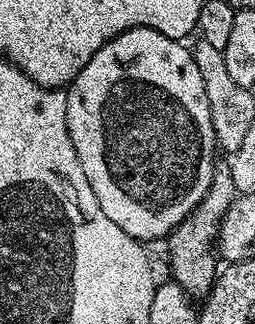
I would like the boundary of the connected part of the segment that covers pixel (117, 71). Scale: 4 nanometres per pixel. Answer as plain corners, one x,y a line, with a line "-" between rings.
129,28
110,42
106,42
102,50
98,50
98,54
94,54
94,58
90,58
86,66
82,66
80,73
66,89
66,126
70,130
70,142
74,142
74,150
82,162
82,174
86,174
90,190
94,190
94,198
98,198
102,214
106,214
106,218
110,218
110,222
114,222
118,230
141,242
156,240
159,236
164,238
173,232
178,222
182,222
182,218
186,218
186,214
190,214
190,210
194,210
194,206
202,202
218,167
218,145
214,134
214,122
210,122
210,102
206,102
206,86
202,86
202,74
198,70
198,62
194,62
192,57
192,48
186,45
187,43
179,40
166,38
166,34
153,28

